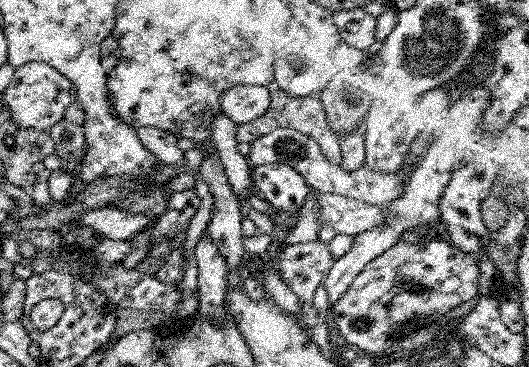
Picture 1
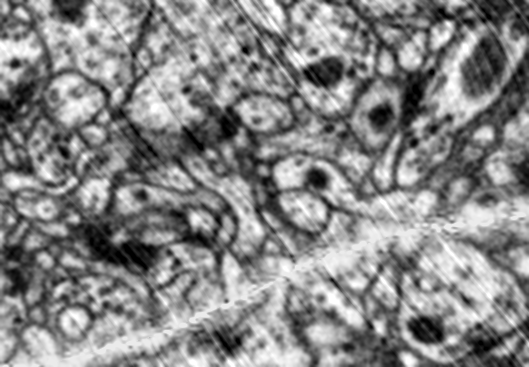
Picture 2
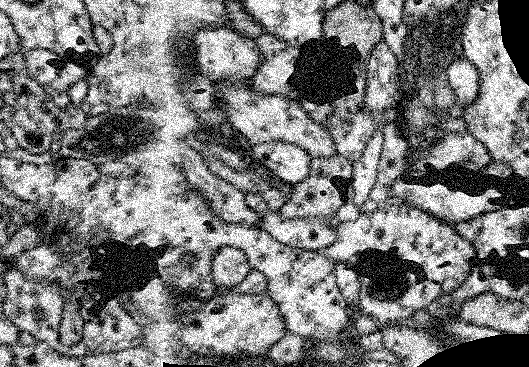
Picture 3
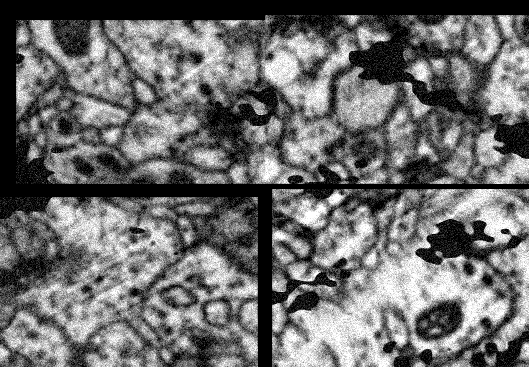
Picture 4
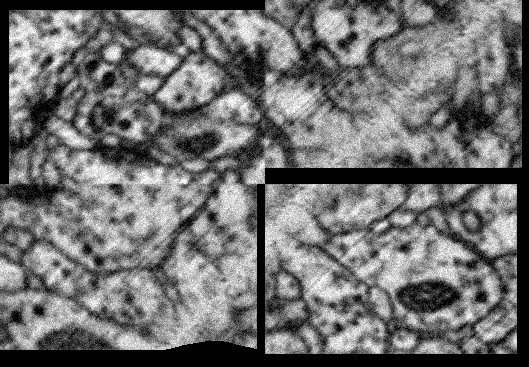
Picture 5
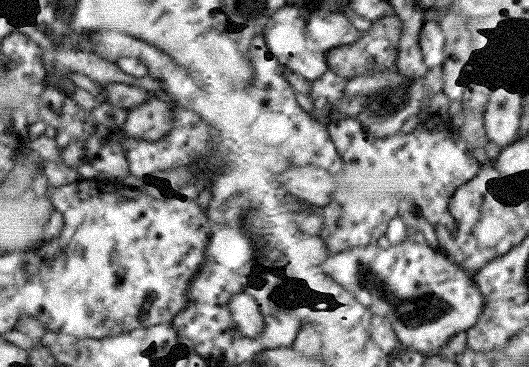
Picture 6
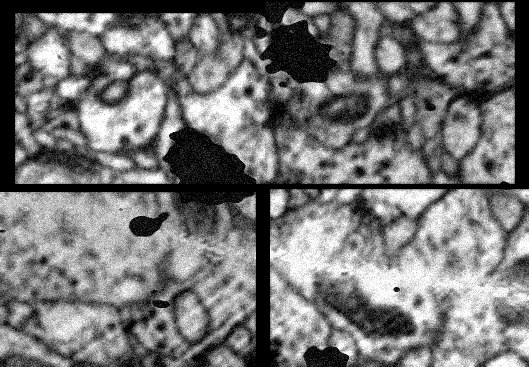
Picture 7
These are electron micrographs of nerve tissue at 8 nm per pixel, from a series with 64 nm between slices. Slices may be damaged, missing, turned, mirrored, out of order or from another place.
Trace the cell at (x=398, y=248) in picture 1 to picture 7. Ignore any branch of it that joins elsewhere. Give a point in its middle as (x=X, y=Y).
(x=386, y=311)

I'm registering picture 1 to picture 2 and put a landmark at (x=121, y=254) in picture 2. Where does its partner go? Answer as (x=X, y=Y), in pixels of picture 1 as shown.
(x=90, y=246)

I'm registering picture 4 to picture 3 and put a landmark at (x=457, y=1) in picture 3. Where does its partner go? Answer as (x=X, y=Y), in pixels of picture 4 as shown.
(x=491, y=81)

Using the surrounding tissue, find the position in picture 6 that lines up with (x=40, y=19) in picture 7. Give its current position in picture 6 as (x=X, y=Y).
(x=44, y=43)

